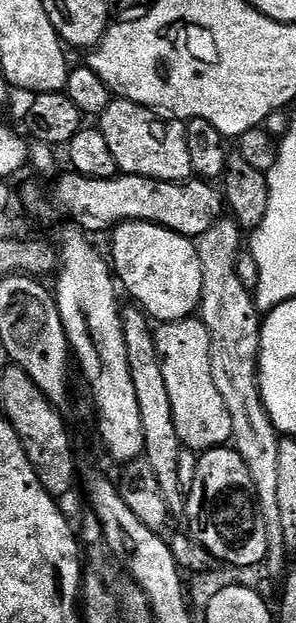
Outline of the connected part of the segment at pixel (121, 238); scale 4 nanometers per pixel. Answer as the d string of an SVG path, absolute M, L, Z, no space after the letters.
M123 222L114 227L111 236L109 262L114 277L136 298L132 299L148 319L159 324L176 322L198 311L203 269L199 247L192 239L152 222Z

